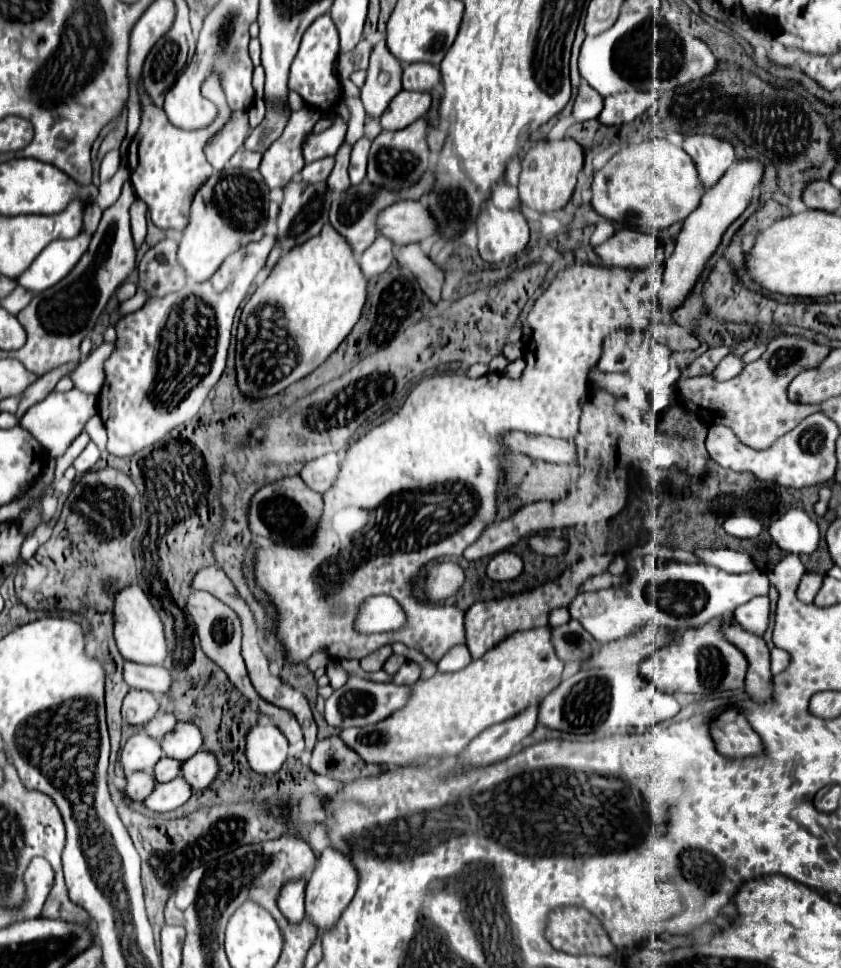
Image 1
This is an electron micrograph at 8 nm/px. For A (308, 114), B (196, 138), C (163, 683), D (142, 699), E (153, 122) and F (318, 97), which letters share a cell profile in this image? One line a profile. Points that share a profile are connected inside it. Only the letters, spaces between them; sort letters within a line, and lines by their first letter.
A
B E
C
D
F

